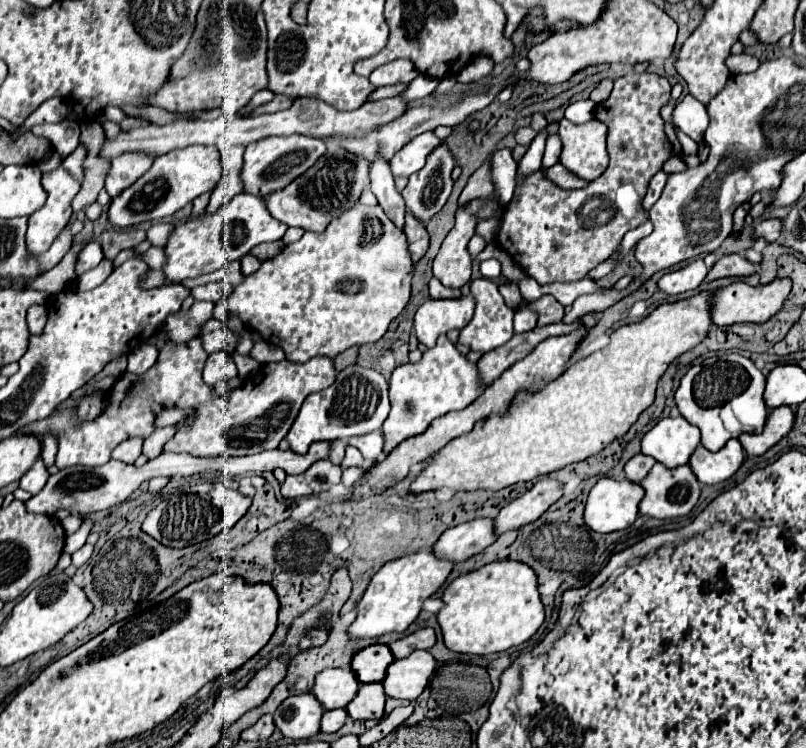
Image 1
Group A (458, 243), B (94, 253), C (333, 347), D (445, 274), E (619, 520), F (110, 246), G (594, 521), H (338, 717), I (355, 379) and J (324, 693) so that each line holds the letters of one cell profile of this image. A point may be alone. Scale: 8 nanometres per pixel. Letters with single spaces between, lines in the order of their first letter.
A D
B
C
E G
F
H
I
J

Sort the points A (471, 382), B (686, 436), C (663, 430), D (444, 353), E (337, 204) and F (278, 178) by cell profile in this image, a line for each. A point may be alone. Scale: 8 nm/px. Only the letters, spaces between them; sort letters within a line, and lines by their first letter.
A D
B C
E
F

